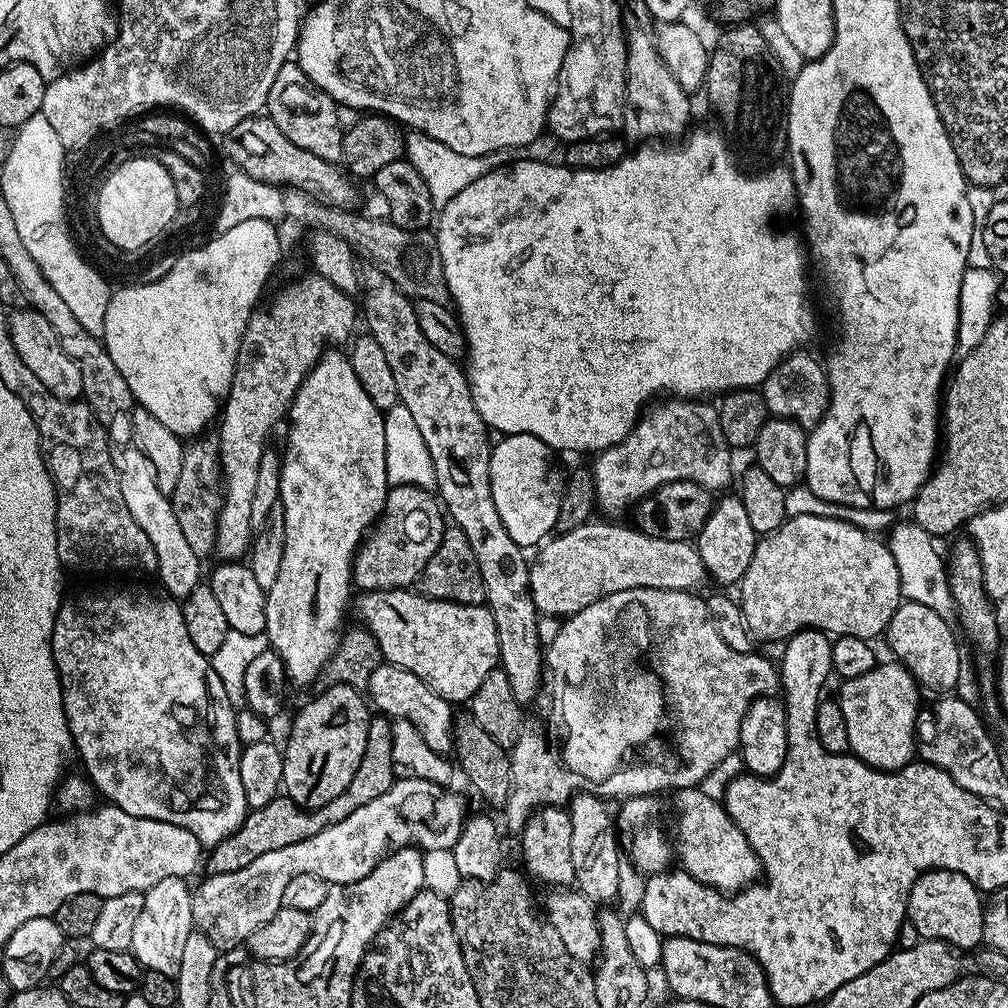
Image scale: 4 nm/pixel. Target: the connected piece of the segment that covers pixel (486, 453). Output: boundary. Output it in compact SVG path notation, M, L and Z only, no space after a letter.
M368 266L359 273L362 297L362 320L368 323L367 335L378 342L378 346L386 353L386 363L394 374L394 382L398 382L399 403L410 410L418 431L422 433L422 442L426 442L426 450L430 450L430 462L434 462L436 475L435 491L443 511L450 517L451 523L466 534L470 547L474 549L474 559L478 562L478 570L482 574L482 583L486 586L486 607L494 614L494 626L498 630L498 650L500 651L499 667L510 678L510 690L514 690L514 698L522 706L540 692L540 679L546 676L546 648L538 640L538 622L541 613L536 611L534 598L530 590L529 565L522 558L522 550L510 534L506 534L506 526L502 526L502 518L498 518L498 510L494 506L494 494L490 482L490 462L492 461L493 441L488 440L490 429L484 423L482 414L478 414L478 406L474 406L472 391L468 385L465 369L446 354L442 354L422 334L418 327L416 306L408 299L382 270Z

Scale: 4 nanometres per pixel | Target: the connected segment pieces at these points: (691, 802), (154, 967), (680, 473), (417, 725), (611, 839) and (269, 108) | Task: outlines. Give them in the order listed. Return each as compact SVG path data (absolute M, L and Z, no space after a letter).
M703 787L682 788L675 793L676 796L676 840L674 836L674 852L678 857L679 867L688 872L698 882L702 882L710 890L716 888L720 892L740 892L748 888L756 879L761 879L762 869L760 860L754 854L746 834L738 830L738 826L730 818L723 803L710 798L704 793Z
M179 876L162 878L158 886L144 893L142 915L134 925L134 942L130 951L147 971L174 978L178 974L178 966L182 966L182 949L186 947L186 938L190 938L194 930L192 888L188 883L187 879Z
M668 398L657 408L649 407L636 421L635 426L626 434L622 442L607 448L599 453L596 460L590 464L592 481L596 487L596 508L604 512L624 512L640 503L645 496L663 484L675 480L695 480L703 488L717 490L724 488L728 483L733 483L732 456L733 449L724 441L720 429L720 409L715 403L705 402L700 398Z
M382 662L378 666L378 670L374 670L374 674L370 674L366 696L377 713L392 720L410 722L410 726L414 726L414 730L418 730L418 734L422 734L422 739L426 742L426 746L430 746L430 750L445 754L453 751L453 705L438 694L434 694L434 690L430 690L430 686L426 686L426 682L422 682L414 674L410 674L410 670L402 670L398 666Z
M580 790L566 805L570 814L570 859L574 861L575 887L597 906L608 906L616 900L618 860L622 855L617 821L604 804L607 803L595 791Z
M289 62L278 70L278 78L274 78L274 86L270 86L270 94L266 105L266 114L286 134L294 146L302 146L302 150L310 150L310 154L318 154L318 158L326 158L333 162L343 161L346 141L344 139L344 128L342 127L342 112L335 100L331 100L321 88L314 86L310 78L300 69L300 65Z

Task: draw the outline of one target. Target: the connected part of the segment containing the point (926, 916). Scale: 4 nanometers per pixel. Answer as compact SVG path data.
M931 868L914 882L908 895L907 923L918 930L922 940L941 940L957 950L976 950L984 944L984 909L979 888L960 872Z

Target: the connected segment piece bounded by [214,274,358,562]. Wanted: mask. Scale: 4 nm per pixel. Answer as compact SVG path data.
M309 275L286 285L273 298L269 308L261 307L253 312L246 330L240 336L234 378L228 399L218 417L224 504L218 514L214 552L224 562L236 562L247 557L252 547L254 529L250 520L250 506L253 505L257 485L258 462L269 443L268 435L272 427L285 419L306 374L320 361L331 345L328 343L331 340L347 341L357 331L357 301L326 278Z

